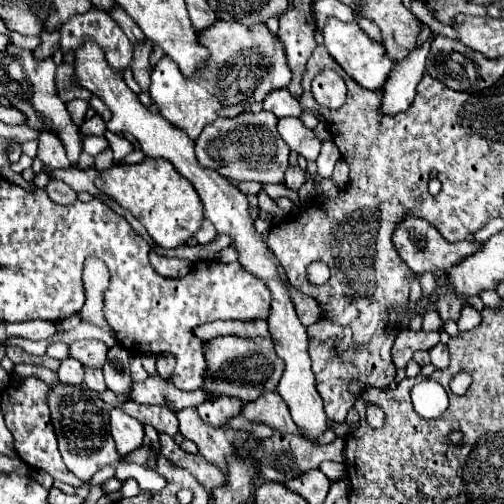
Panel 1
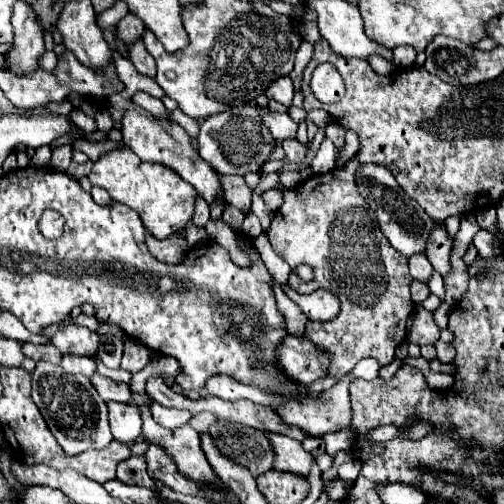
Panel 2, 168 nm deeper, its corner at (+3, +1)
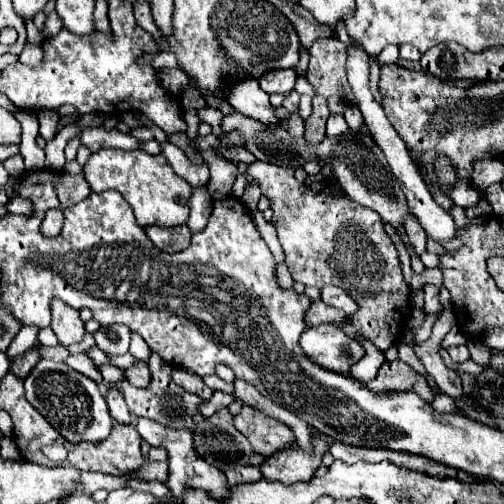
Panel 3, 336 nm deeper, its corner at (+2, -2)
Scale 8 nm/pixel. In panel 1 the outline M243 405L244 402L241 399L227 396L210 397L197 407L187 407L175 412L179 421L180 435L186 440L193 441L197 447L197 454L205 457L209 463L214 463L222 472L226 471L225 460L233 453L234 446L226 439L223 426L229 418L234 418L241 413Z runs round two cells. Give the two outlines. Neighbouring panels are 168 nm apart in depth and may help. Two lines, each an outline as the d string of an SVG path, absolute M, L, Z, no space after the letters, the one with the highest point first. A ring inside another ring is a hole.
M227 396L210 397L205 403L197 406L200 417L210 425L224 426L229 418L241 413L244 402L241 399Z
M187 407L175 412L179 421L180 435L186 440L193 441L197 447L197 454L205 457L209 463L214 463L226 471L225 460L233 453L233 446L226 439L223 426L206 423L197 411L197 407Z

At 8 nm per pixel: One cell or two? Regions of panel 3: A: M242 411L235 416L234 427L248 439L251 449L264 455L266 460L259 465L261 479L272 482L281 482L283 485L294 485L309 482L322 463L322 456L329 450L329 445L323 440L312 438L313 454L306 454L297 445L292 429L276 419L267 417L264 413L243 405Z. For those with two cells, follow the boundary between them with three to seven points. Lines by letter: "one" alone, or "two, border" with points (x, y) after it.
A: two, border (296, 444), (289, 445), (266, 458)

